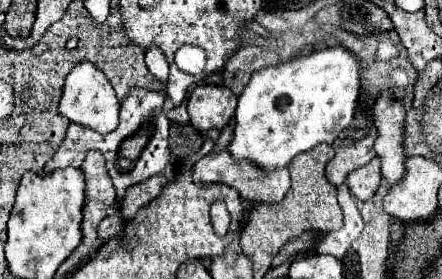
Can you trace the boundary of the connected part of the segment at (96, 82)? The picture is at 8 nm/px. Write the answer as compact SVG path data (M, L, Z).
M78 63L66 77L64 89L62 89L62 97L60 97L60 107L58 111L70 121L70 123L78 123L84 125L88 129L94 129L98 133L110 133L118 127L118 111L120 111L120 103L116 99L116 93L110 85L110 81L106 79L104 73L98 71L98 67L94 67L92 63Z

